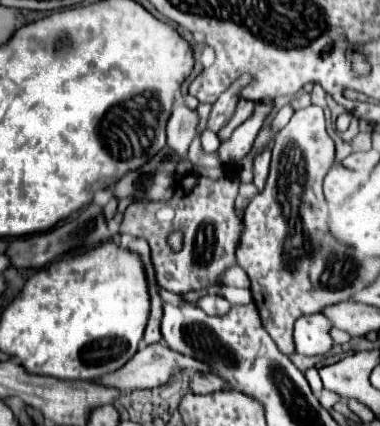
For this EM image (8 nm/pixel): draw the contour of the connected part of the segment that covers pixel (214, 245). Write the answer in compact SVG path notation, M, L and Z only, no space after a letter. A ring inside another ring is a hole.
M233 171L223 181L185 175L175 185L175 195L169 201L169 207L175 209L175 217L171 223L157 221L155 213L161 207L159 203L149 203L149 205L131 203L125 211L125 219L119 231L129 233L133 237L141 237L149 243L157 283L163 289L171 293L187 293L191 289L215 285L219 275L235 263L235 249L239 243L239 235L243 231L243 223L235 215L235 207L233 207L237 189L239 189L239 179ZM177 229L183 231L183 249L179 253L173 253L167 245L167 235Z

